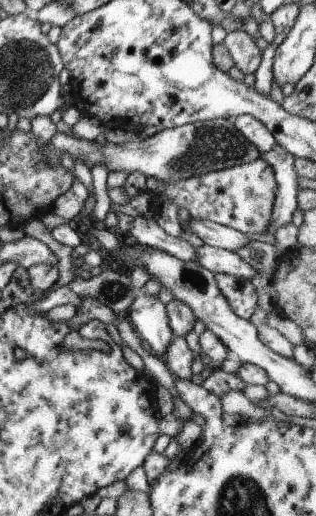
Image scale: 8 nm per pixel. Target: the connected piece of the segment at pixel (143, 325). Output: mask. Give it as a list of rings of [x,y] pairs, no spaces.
[[[137,294],[128,309],[128,322],[140,340],[145,340],[151,348],[151,354],[164,360],[164,353],[172,338],[168,326],[165,305],[157,297]]]

